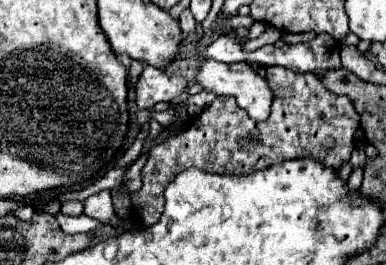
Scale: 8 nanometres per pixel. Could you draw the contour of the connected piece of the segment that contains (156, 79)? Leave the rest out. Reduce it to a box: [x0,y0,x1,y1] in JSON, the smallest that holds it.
[135,65,187,109]

